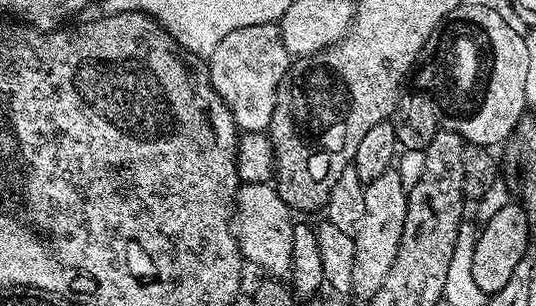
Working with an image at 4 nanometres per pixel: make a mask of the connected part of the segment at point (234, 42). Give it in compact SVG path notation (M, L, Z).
M275 23L249 25L245 29L233 29L217 49L206 60L211 84L216 93L225 101L229 113L233 113L233 121L240 132L267 131L271 126L273 105L277 101L277 89L281 85L281 77L285 77L289 66L289 56L281 41L281 33Z

